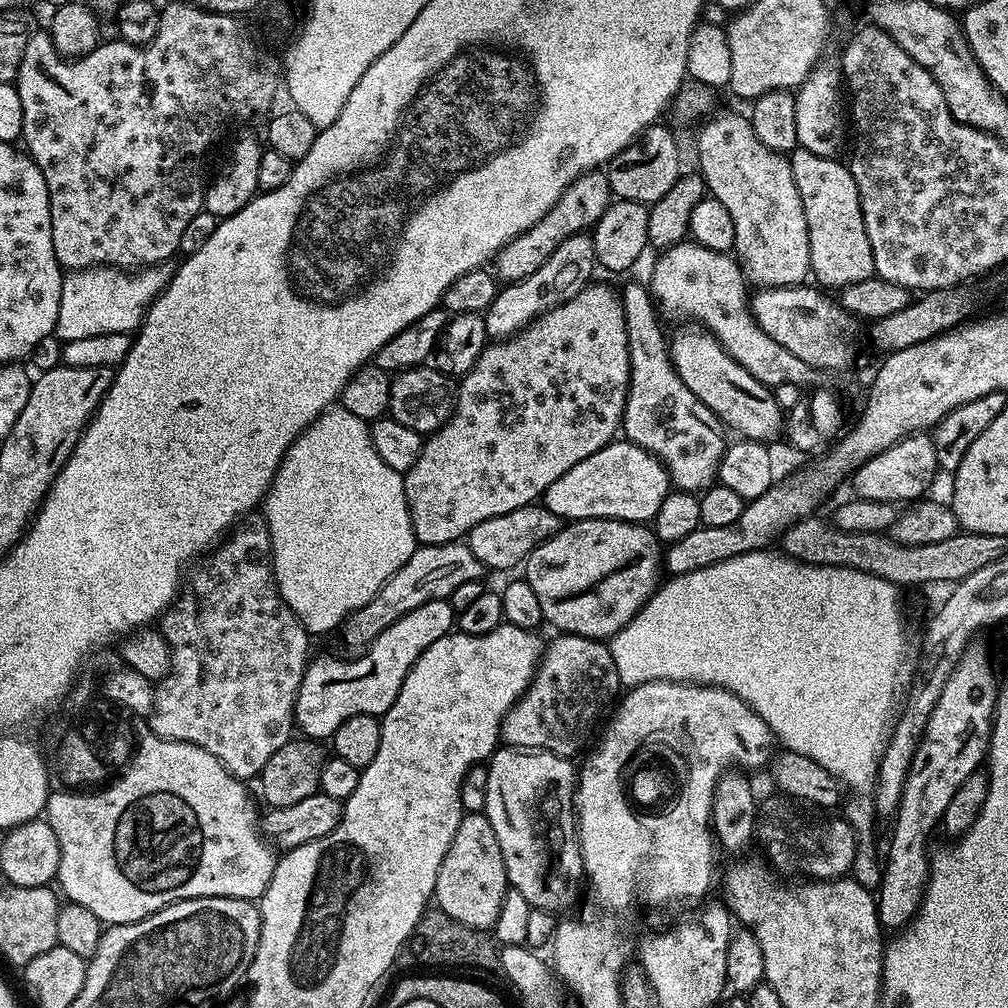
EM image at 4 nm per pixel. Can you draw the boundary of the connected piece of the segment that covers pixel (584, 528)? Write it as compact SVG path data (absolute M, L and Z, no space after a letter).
M573 520L529 554L522 565L522 576L538 597L549 625L552 623L564 634L603 641L615 636L639 614L658 587L660 568L662 572L662 545L651 527L631 524L629 520Z

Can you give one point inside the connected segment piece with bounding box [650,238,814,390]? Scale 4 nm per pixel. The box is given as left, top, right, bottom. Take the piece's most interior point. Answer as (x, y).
(689, 281)

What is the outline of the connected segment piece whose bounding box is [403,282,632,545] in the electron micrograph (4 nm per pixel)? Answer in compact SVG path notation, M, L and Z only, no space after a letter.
M589 283L588 287L583 288L574 298L570 298L564 304L559 304L557 308L552 308L549 312L543 312L512 336L489 343L482 350L482 354L474 362L471 370L459 381L460 388L458 384L454 392L452 417L437 432L431 433L425 439L422 450L418 454L418 462L414 462L414 466L410 466L410 470L403 473L412 529L421 545L463 541L467 537L468 531L474 526L478 526L478 522L486 522L486 518L498 518L498 514L510 514L510 510L518 510L527 504L537 503L550 486L550 482L562 478L562 474L566 474L566 470L570 470L570 466L578 466L578 462L582 462L582 458L590 458L590 454L602 450L607 444L617 439L624 422L624 407L628 401L628 383L632 377L624 302L617 289L615 292L614 289L607 288L604 284L596 283Z

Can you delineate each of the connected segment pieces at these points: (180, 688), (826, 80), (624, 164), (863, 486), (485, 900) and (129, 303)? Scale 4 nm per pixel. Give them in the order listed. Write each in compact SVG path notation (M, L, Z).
M249 514L243 517L231 529L231 536L232 540L226 541L227 539L225 539L219 547L209 551L199 561L201 564L192 572L192 581L189 584L187 581L183 585L182 591L172 601L170 607L163 613L162 619L159 621L159 631L164 633L164 641L168 643L168 648L172 652L172 667L155 685L154 707L147 717L146 723L152 727L149 728L151 735L161 736L167 740L181 740L194 746L202 746L202 750L214 754L214 758L218 758L218 762L222 762L222 766L227 772L231 772L232 775L239 776L241 780L248 782L251 781L251 776L252 779L259 777L260 772L266 766L266 762L270 762L270 757L273 756L274 750L282 750L285 742L293 739L296 695L302 686L304 671L308 669L310 659L308 640L310 640L310 634L304 629L300 619L290 611L286 606L286 602L280 596L280 591L276 585L276 575L272 573L272 539L268 533L268 526L263 515Z
M817 61L807 78L795 93L795 129L798 131L799 147L810 150L820 157L837 157L848 131L848 112L844 91L843 71L836 61Z
M660 122L651 124L631 144L626 145L613 160L608 161L606 171L608 174L608 185L612 187L613 197L621 200L637 200L640 204L651 206L660 201L662 194L669 192L670 186L674 186L674 182L678 182L678 178L682 174L680 148L676 145L676 140L672 137L671 130L663 128L662 125L663 123Z
M917 434L900 440L894 446L882 450L874 458L870 458L863 466L851 473L850 484L857 497L862 500L886 502L899 505L903 502L915 502L925 495L924 492L938 476L936 455L932 445L932 437L928 434Z
M483 812L467 813L462 818L450 842L450 850L446 850L446 858L442 858L442 866L438 870L434 900L435 903L440 903L437 904L439 911L471 928L492 930L496 927L504 896L509 889L502 846L498 846L494 826L490 826L488 817Z
M165 262L139 270L97 266L69 271L62 282L55 339L67 342L78 338L94 338L98 334L135 333L144 323L152 303L167 290L176 270L175 263Z

